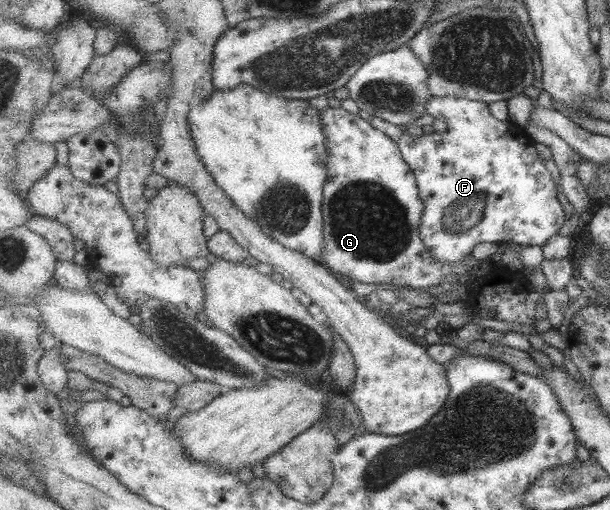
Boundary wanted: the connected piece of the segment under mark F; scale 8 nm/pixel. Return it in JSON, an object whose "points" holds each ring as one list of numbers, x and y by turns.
{"points":[[432,97,431,102,428,103,427,111,433,118,443,120,447,124,447,131,440,134,433,132,432,134,416,138,410,137,405,133,398,142,403,152,404,161,411,166,412,171,415,173,417,184,419,185,419,195,425,202,425,213,421,226,423,241,431,249,433,257,441,263,464,262,472,254,476,244,482,244,482,242,495,242,497,244,506,242,518,245,544,246,566,224,566,212,564,212,564,206,558,200,556,182,554,182,550,170,546,168,544,160,538,156,536,142,525,132,524,128,519,127,512,120,498,121,494,118,490,114,488,105,486,102,470,100,466,97]]}

